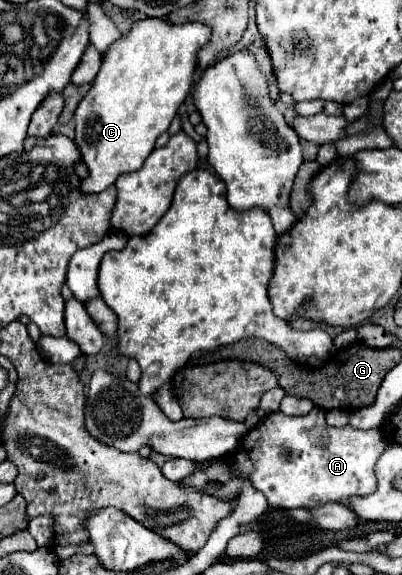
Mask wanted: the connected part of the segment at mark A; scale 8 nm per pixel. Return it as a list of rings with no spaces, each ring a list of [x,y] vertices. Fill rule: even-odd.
[[[314,407],[308,415],[288,416],[284,413],[270,413],[262,423],[258,423],[254,429],[248,431],[240,447],[232,453],[232,463],[236,465],[236,477],[230,473],[222,473],[222,465],[212,465],[206,471],[198,471],[186,479],[182,479],[184,485],[192,485],[198,489],[204,489],[210,481],[220,483],[220,491],[214,491],[220,499],[237,500],[242,490],[243,479],[250,479],[252,485],[262,491],[272,507],[278,509],[296,509],[296,507],[318,507],[328,501],[344,501],[352,495],[368,495],[376,489],[376,479],[374,479],[374,465],[376,459],[380,457],[380,451],[384,451],[384,435],[380,429],[352,429],[352,427],[330,427],[324,421],[324,409]],[[282,449],[290,449],[292,457],[286,459],[282,455]]]

